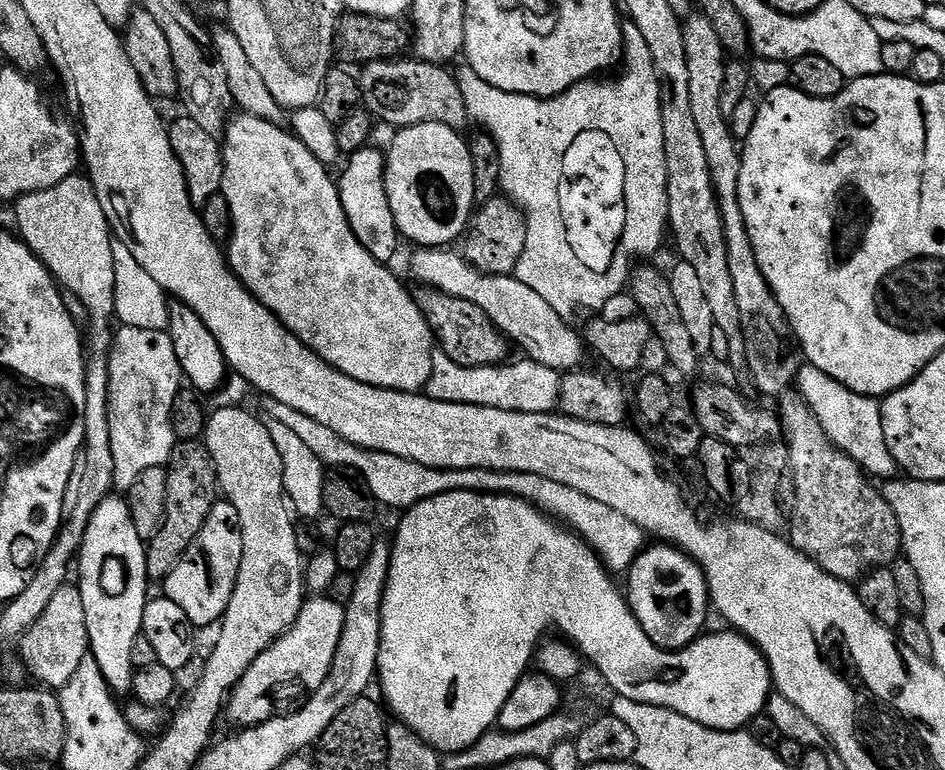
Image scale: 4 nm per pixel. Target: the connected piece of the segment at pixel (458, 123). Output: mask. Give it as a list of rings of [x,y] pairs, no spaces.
[[[415,58],[376,60],[359,69],[360,99],[377,121],[385,120],[396,130],[426,122],[464,130],[470,124],[468,107],[462,98],[462,90],[456,85],[455,75],[448,71],[447,67]]]

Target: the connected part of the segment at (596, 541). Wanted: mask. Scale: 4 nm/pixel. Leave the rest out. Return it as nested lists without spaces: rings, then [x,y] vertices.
[[[265,399],[263,403],[265,412],[263,415],[274,422],[282,422],[282,426],[294,430],[294,434],[298,434],[298,438],[302,438],[302,442],[306,442],[306,446],[314,450],[314,454],[324,465],[336,470],[355,470],[359,473],[371,499],[377,505],[385,504],[388,508],[407,510],[426,498],[434,498],[438,494],[447,492],[493,492],[499,496],[516,496],[528,504],[533,504],[545,516],[559,522],[569,532],[579,536],[600,557],[605,568],[612,574],[627,573],[628,568],[645,547],[646,533],[638,526],[634,526],[634,522],[622,518],[618,510],[610,510],[610,506],[602,506],[602,502],[594,502],[594,498],[586,498],[586,494],[578,494],[558,482],[550,482],[550,478],[538,478],[538,474],[521,472],[487,472],[477,468],[461,472],[423,468],[414,462],[390,454],[366,452],[338,438],[334,430],[326,430],[326,426],[318,426],[314,418],[306,418],[306,414],[298,414],[298,410],[290,410],[290,406],[282,406],[282,402]]]

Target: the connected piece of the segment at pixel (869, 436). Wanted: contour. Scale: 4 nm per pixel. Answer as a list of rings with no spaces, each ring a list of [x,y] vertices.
[[[807,362],[797,367],[795,387],[818,418],[822,430],[832,439],[835,448],[842,449],[869,477],[892,478],[897,475],[896,460],[890,454],[890,446],[886,446],[886,438],[882,434],[879,399],[863,396],[842,386],[842,382],[830,378],[830,374],[822,374],[822,370]]]

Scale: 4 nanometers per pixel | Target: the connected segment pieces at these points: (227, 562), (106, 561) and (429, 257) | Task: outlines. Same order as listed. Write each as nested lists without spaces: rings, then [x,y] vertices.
[[[217,499],[206,522],[202,522],[202,530],[198,530],[186,554],[182,554],[172,573],[162,582],[163,595],[174,602],[174,606],[178,606],[197,629],[207,624],[215,625],[223,617],[232,597],[242,558],[242,538],[236,518],[237,511],[230,501]]]
[[[109,495],[94,510],[94,514],[88,519],[84,541],[78,553],[78,568],[80,564],[80,597],[82,598],[82,610],[86,612],[86,634],[88,635],[88,651],[90,659],[96,663],[105,683],[113,693],[127,693],[132,686],[132,673],[134,671],[130,662],[130,654],[134,648],[134,642],[141,639],[140,631],[144,607],[150,599],[148,587],[148,553],[145,541],[141,540],[138,530],[134,530],[134,524],[130,518],[127,499],[119,495]]]
[[[417,247],[415,251],[411,253],[412,261],[410,262],[410,272],[411,272],[411,279],[416,279],[415,282],[417,285],[423,286],[425,288],[436,288],[439,290],[439,292],[445,292],[446,294],[450,294],[454,298],[462,298],[466,302],[474,302],[478,305],[479,308],[481,308],[484,313],[487,314],[487,316],[490,318],[490,322],[494,325],[495,328],[499,329],[500,333],[503,334],[503,336],[508,337],[509,341],[513,345],[516,344],[518,347],[521,348],[523,355],[527,357],[527,359],[533,360],[534,363],[540,363],[542,366],[550,367],[554,371],[558,372],[559,374],[567,374],[573,370],[579,369],[581,367],[580,364],[584,360],[584,352],[586,356],[586,344],[583,339],[579,335],[576,336],[574,333],[572,333],[572,328],[567,319],[565,317],[560,316],[557,314],[555,310],[550,306],[548,302],[543,301],[542,297],[536,293],[534,290],[530,290],[530,286],[526,286],[526,282],[522,282],[521,280],[516,279],[515,275],[509,274],[506,276],[490,276],[483,273],[478,273],[475,268],[472,267],[471,264],[468,263],[467,260],[464,259],[463,255],[459,251],[456,252],[448,252],[452,250],[445,250],[444,248],[422,248]]]

